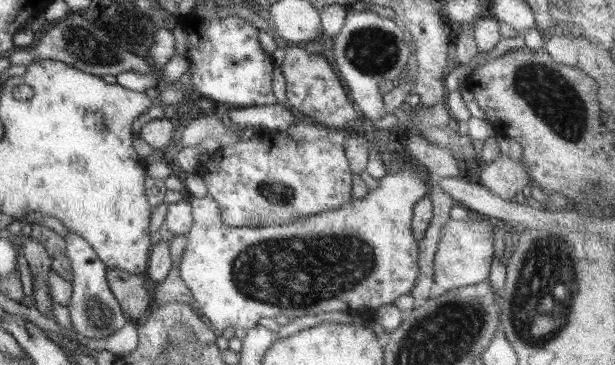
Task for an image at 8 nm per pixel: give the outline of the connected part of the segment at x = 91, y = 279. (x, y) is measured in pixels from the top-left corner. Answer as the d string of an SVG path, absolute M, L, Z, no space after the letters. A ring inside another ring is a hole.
M68 232L64 236L66 242L66 256L69 258L74 272L72 296L68 308L72 327L77 333L88 338L101 339L104 336L112 334L112 332L120 329L122 325L132 320L126 315L119 305L118 299L108 287L106 280L106 264L98 258L97 252L88 244L83 237L78 236L74 232Z

